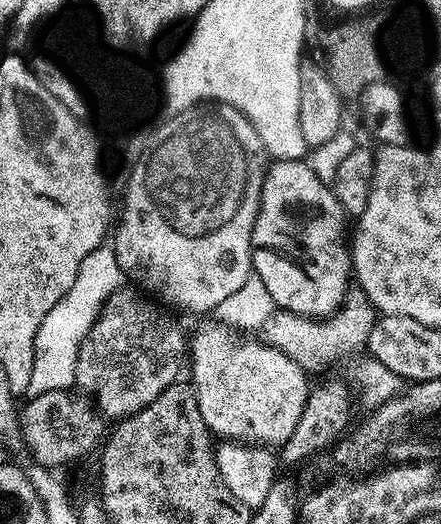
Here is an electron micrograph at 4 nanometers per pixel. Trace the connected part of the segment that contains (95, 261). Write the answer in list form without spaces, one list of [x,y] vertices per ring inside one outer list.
[[[102,244],[84,258],[71,289],[48,311],[36,332],[27,390],[29,396],[38,396],[51,390],[67,390],[76,383],[75,362],[78,360],[82,338],[90,332],[107,297],[122,287],[124,280],[125,275],[118,265],[112,245]]]

